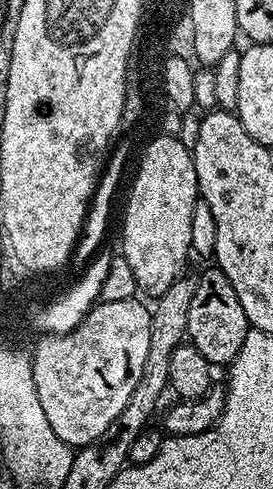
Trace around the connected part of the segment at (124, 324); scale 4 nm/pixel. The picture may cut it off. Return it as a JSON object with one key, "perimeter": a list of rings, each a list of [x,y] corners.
{"perimeter":[[[138,298],[129,301],[97,302],[73,330],[61,335],[44,334],[39,339],[40,343],[35,347],[35,355],[30,356],[31,368],[33,369],[33,389],[37,393],[37,397],[41,397],[41,409],[45,409],[45,417],[49,417],[49,425],[53,429],[53,433],[57,433],[57,437],[61,441],[65,441],[68,448],[78,449],[100,439],[109,429],[111,422],[117,417],[117,413],[121,413],[121,409],[125,409],[125,405],[129,405],[129,397],[133,397],[133,389],[137,389],[137,381],[141,381],[145,369],[145,357],[149,357],[151,313],[148,304],[139,302]]]}

